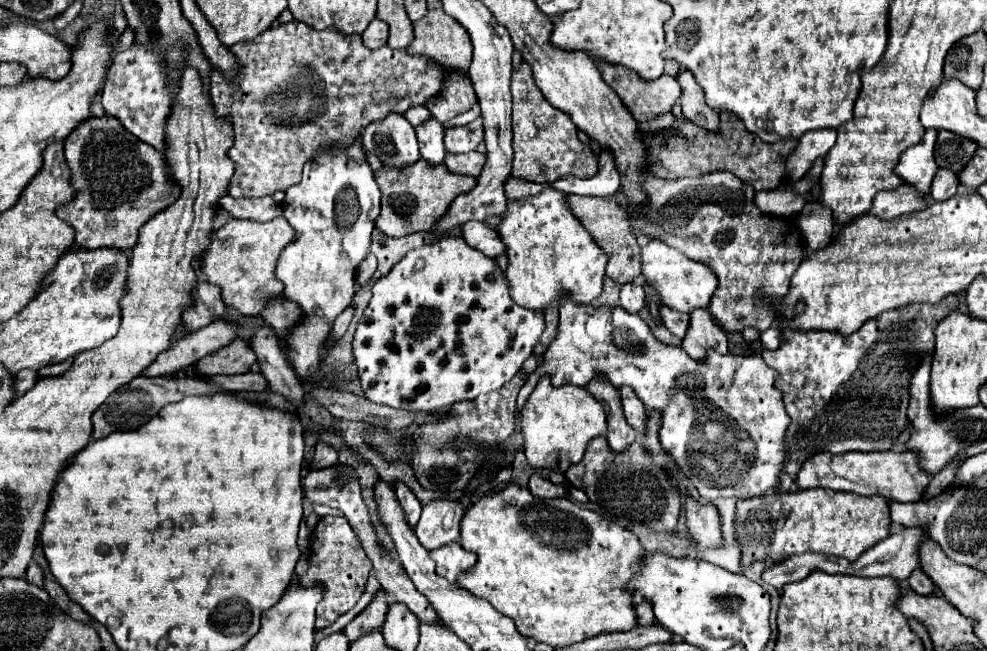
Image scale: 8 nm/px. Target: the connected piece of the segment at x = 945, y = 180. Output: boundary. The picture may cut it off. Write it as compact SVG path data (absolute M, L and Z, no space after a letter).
M939 168L931 184L931 198L937 202L947 200L949 196L955 196L955 192L957 192L957 176L953 176L949 168Z

